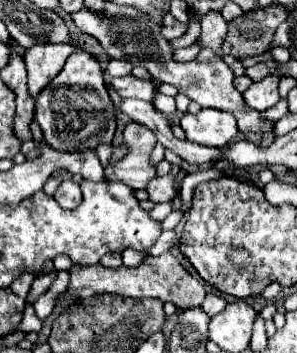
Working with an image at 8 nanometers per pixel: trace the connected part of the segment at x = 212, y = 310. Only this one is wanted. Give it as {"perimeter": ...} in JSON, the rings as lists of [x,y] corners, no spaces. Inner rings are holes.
{"perimeter":[[[206,295],[204,303],[202,303],[202,309],[204,309],[210,317],[218,315],[218,313],[222,311],[222,307],[226,307],[226,299],[220,297],[220,295]]]}

